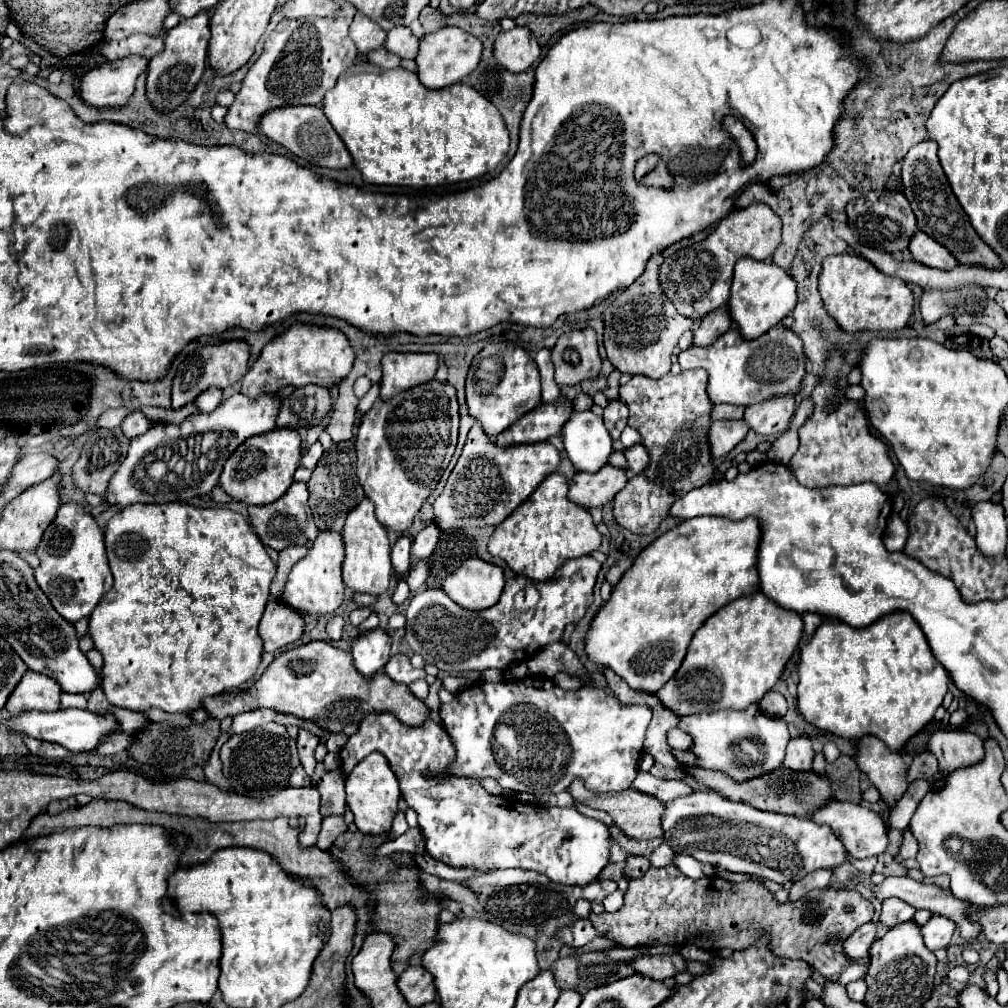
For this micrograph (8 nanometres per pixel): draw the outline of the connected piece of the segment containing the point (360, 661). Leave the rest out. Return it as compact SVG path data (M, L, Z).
M369 629L359 633L351 643L351 655L359 673L371 677L381 671L389 659L391 637L383 629Z

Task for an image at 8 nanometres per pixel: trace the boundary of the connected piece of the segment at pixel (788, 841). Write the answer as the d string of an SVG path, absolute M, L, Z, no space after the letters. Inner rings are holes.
M715 791L693 793L683 799L675 799L665 803L667 811L663 813L663 829L667 845L681 855L691 855L701 863L709 863L713 867L723 867L735 873L755 873L775 883L799 881L807 873L821 869L821 867L839 867L845 861L845 847L835 837L831 827L817 825L811 819L795 817L795 815L781 815L781 813L767 813L755 807L749 807L743 801L731 801Z

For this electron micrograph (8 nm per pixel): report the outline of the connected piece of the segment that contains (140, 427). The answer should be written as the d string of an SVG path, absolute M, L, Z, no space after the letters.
M129 413L121 423L121 429L123 429L125 437L129 437L129 439L143 435L149 427L151 427L151 421L147 417L143 417L141 413Z

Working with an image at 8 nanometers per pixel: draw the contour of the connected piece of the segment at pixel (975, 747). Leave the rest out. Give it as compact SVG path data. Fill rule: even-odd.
M935 731L929 737L927 751L939 761L941 773L975 765L983 759L983 741L967 731Z

